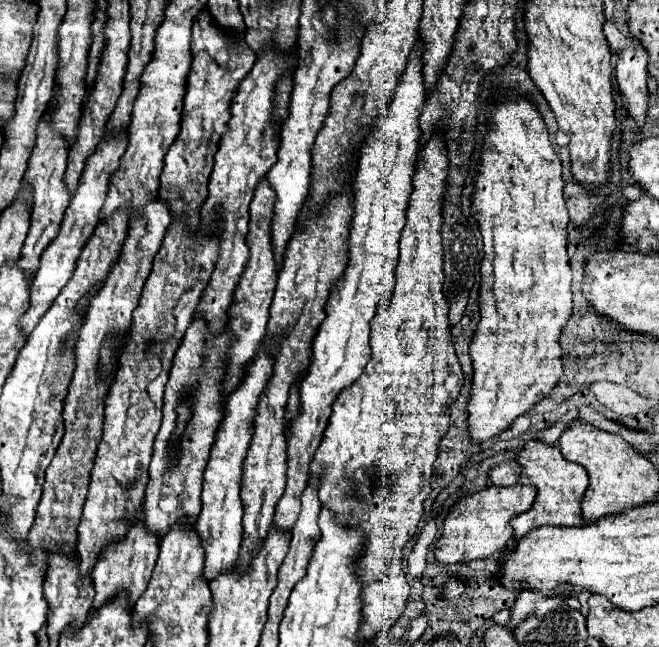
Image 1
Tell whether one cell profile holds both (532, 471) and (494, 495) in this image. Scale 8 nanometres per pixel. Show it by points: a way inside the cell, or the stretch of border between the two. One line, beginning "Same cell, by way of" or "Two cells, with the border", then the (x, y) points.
Two cells, with the border (512, 539), (510, 519), (529, 511), (534, 504), (537, 493), (537, 489), (534, 486), (519, 483)

